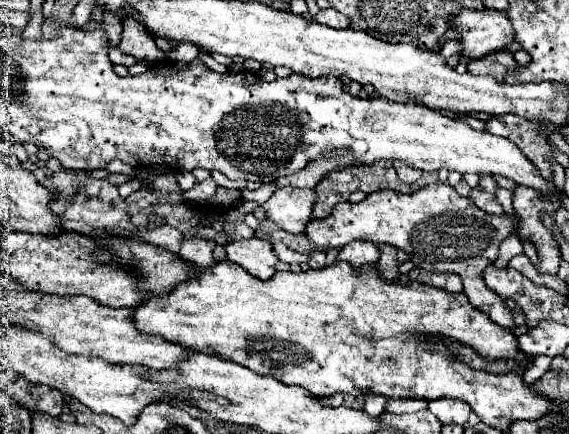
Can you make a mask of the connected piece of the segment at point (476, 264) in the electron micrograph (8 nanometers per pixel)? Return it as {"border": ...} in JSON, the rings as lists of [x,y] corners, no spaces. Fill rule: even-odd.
{"border":[[[433,183],[415,193],[403,195],[397,191],[377,191],[361,203],[339,203],[325,219],[311,219],[307,237],[319,251],[341,249],[355,239],[367,239],[377,245],[393,245],[403,249],[411,261],[429,271],[457,273],[463,279],[469,303],[487,313],[501,327],[513,327],[511,311],[503,299],[483,283],[483,271],[497,259],[497,245],[509,237],[519,225],[517,215],[487,215],[479,211],[469,197],[461,197],[451,185]]]}

